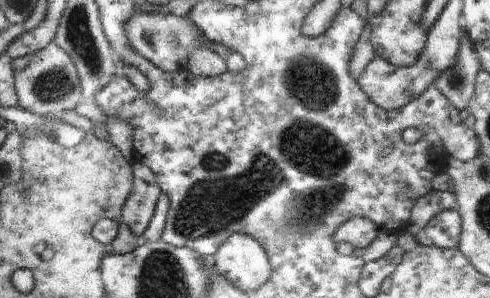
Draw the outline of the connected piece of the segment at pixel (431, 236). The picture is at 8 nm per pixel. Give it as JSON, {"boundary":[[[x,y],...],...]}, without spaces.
{"boundary":[[[447,210],[439,213],[415,236],[419,245],[442,249],[457,249],[462,231],[461,215]]]}

